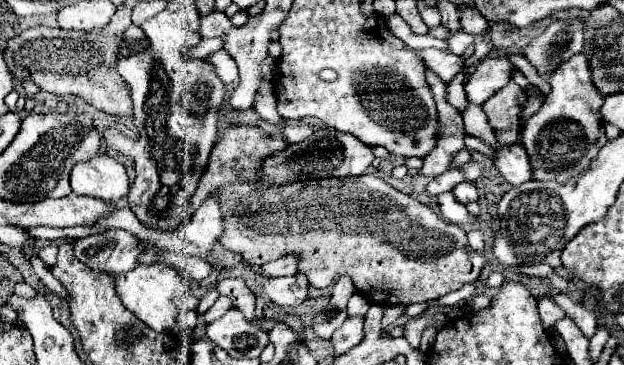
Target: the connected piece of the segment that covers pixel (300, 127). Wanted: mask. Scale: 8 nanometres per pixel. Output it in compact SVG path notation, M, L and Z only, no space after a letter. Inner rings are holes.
M301 120L289 121L287 125L281 127L281 130L291 144L304 141L314 133L314 129Z

